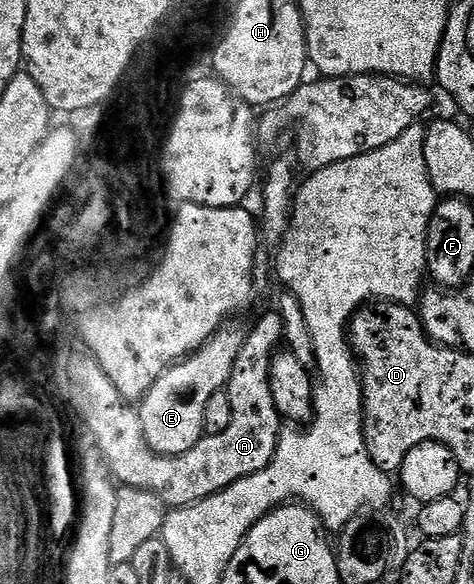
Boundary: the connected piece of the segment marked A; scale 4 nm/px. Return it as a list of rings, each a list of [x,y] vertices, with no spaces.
[[[277,311],[264,314],[248,329],[240,355],[236,355],[230,382],[224,390],[228,403],[232,403],[232,423],[228,423],[228,428],[220,431],[220,435],[204,435],[196,447],[180,455],[164,457],[153,452],[144,439],[144,431],[138,433],[134,421],[122,421],[122,425],[118,425],[118,409],[114,409],[114,421],[102,425],[102,444],[96,449],[115,482],[127,489],[148,491],[170,509],[182,509],[200,499],[208,499],[208,495],[224,491],[224,487],[232,487],[232,483],[248,475],[256,475],[256,471],[264,471],[272,455],[276,455],[278,436],[284,428],[270,386],[270,361],[279,352],[284,335],[284,323]]]

